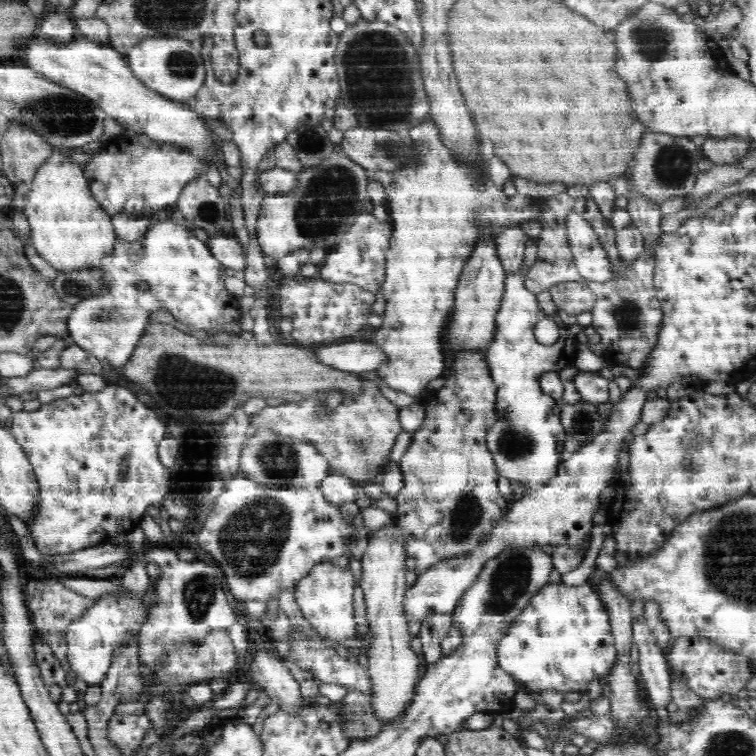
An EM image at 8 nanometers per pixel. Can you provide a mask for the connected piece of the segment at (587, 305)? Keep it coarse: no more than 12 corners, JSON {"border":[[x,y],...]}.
{"border":[[560,282],[548,292],[570,315],[591,311],[596,302],[587,282]]}

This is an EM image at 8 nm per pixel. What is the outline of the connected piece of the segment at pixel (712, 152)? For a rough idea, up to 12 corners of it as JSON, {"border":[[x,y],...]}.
{"border":[[739,136],[709,137],[702,157],[716,165],[737,162],[749,150]]}

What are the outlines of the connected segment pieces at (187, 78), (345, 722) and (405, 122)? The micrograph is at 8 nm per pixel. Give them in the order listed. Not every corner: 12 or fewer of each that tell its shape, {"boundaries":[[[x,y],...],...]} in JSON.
{"boundaries":[[[145,38],[126,59],[146,87],[176,102],[206,80],[200,46]],[[348,690],[342,699],[342,733],[364,741],[384,728],[371,695]],[[398,28],[339,34],[340,100],[358,125],[429,119],[418,51]]]}

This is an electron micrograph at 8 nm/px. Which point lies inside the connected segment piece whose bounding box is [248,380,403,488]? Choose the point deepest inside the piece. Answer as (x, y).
(359, 435)

